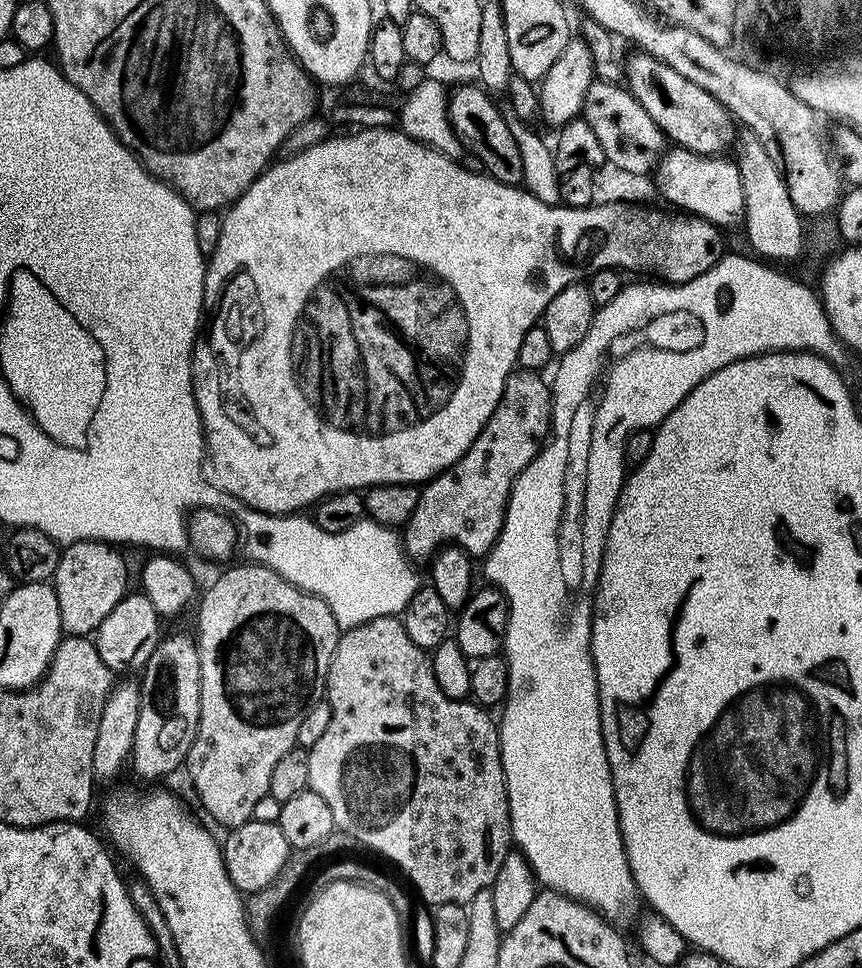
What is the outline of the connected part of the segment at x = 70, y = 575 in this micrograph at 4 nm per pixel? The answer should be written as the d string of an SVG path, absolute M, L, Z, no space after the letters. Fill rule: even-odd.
M79 540L60 553L54 587L62 629L69 636L91 637L97 626L129 591L128 568L113 545L103 540Z

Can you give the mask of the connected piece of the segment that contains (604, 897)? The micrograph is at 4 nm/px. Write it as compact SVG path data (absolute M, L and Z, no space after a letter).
M725 254L720 257L717 262L706 274L698 274L698 278L694 278L685 284L670 284L667 282L652 282L656 284L630 284L625 283L620 292L610 300L608 305L597 307L596 316L592 319L590 330L586 330L586 338L582 338L582 342L578 342L578 346L574 346L574 350L563 353L559 357L560 365L556 368L556 377L551 377L550 387L552 389L552 427L550 429L550 439L541 447L540 452L530 462L530 466L526 466L526 470L522 470L522 474L514 482L512 493L508 499L508 509L504 515L504 525L500 531L500 538L497 540L495 546L488 551L487 556L483 557L482 564L484 564L484 576L489 585L495 586L504 593L504 597L508 600L508 629L506 630L506 638L504 639L504 646L502 649L503 655L508 662L508 673L510 674L510 682L508 683L508 697L505 698L502 705L504 713L498 716L498 727L500 729L500 757L502 758L502 766L504 767L504 777L506 778L506 790L508 791L508 809L510 810L510 822L512 823L512 838L515 847L524 853L524 856L530 862L532 872L536 875L537 881L545 889L553 892L560 892L564 896L569 896L571 900L579 900L580 903L588 905L589 908L595 908L601 916L607 918L609 921L617 922L616 920L624 920L636 908L636 898L638 900L638 887L634 874L630 870L630 862L628 855L624 849L624 839L620 833L620 823L618 822L618 810L616 809L616 799L614 798L614 786L612 785L612 775L610 774L610 766L606 758L606 750L604 749L604 739L602 738L602 730L600 729L600 695L598 694L598 686L596 685L596 671L594 670L594 662L592 661L592 606L596 599L596 584L600 581L600 573L604 567L604 549L608 547L608 531L610 530L610 522L612 515L616 509L616 503L620 500L620 492L624 488L626 479L626 465L624 462L624 447L629 438L634 432L643 432L645 430L655 429L670 415L676 407L686 398L686 394L690 394L690 390L694 390L694 386L698 386L710 374L714 374L718 370L722 370L722 366L730 366L734 362L744 360L748 356L758 356L765 352L815 352L817 356L823 356L826 360L831 360L833 364L843 365L844 354L846 355L846 347L836 336L831 322L828 321L828 316L824 310L824 305L821 303L821 297L811 292L806 285L800 280L795 280L792 276L787 276L784 272L779 272L779 267L769 266L767 263L761 262L759 259L748 256L731 256Z

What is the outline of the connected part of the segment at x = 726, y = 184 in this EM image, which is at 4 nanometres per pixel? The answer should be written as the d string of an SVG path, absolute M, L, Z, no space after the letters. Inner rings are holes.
M679 146L665 151L654 172L657 193L665 196L673 209L709 220L721 229L727 230L731 224L739 225L744 218L742 174L735 159L724 159L728 158L723 155L703 156Z

